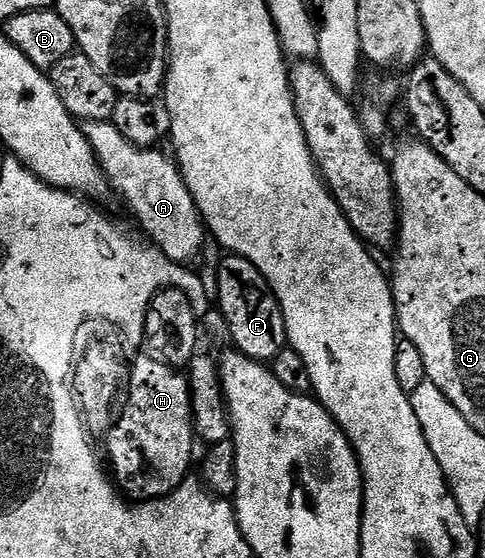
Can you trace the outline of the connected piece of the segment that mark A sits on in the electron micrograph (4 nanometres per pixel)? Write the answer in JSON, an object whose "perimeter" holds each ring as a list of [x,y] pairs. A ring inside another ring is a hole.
{"perimeter":[[[112,121],[90,122],[83,131],[112,193],[117,193],[129,205],[130,212],[145,229],[144,237],[162,254],[167,255],[170,262],[196,263],[205,249],[207,231],[176,163],[170,157],[164,158],[160,149],[139,150],[123,140],[123,136],[119,136],[119,132],[113,127]]]}

